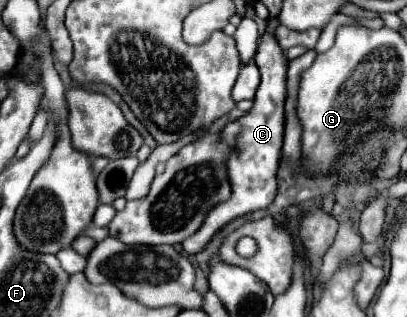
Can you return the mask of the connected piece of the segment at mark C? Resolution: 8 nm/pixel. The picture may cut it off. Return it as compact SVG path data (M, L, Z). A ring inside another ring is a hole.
M271 17L267 21L265 33L259 39L255 63L261 71L261 85L253 99L251 111L247 111L241 119L229 123L221 131L223 139L235 147L231 161L227 163L229 181L233 187L233 199L229 199L229 203L221 203L221 207L215 207L209 213L209 219L205 219L205 227L201 227L201 231L197 231L193 239L187 239L183 243L183 249L189 255L203 251L207 243L213 239L213 235L233 219L249 215L253 211L267 209L277 197L277 169L279 169L283 135L285 135L285 99L287 99L287 57L277 43L275 37L277 27L279 27L279 19Z

